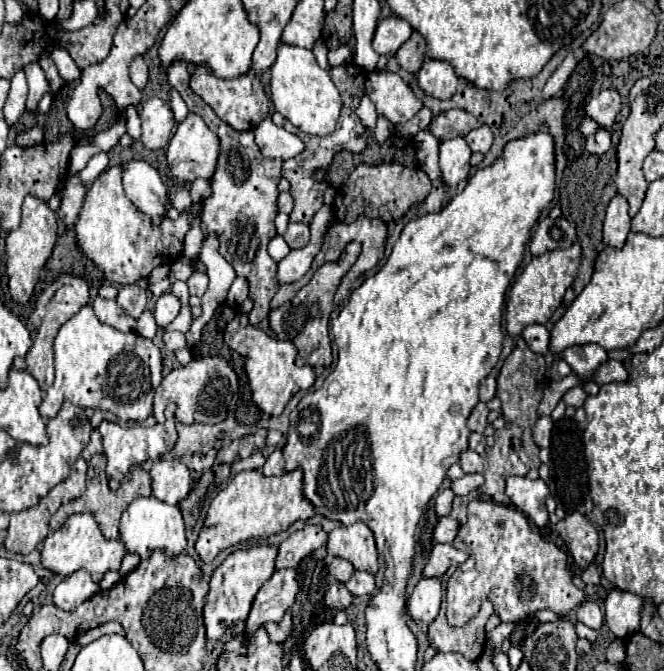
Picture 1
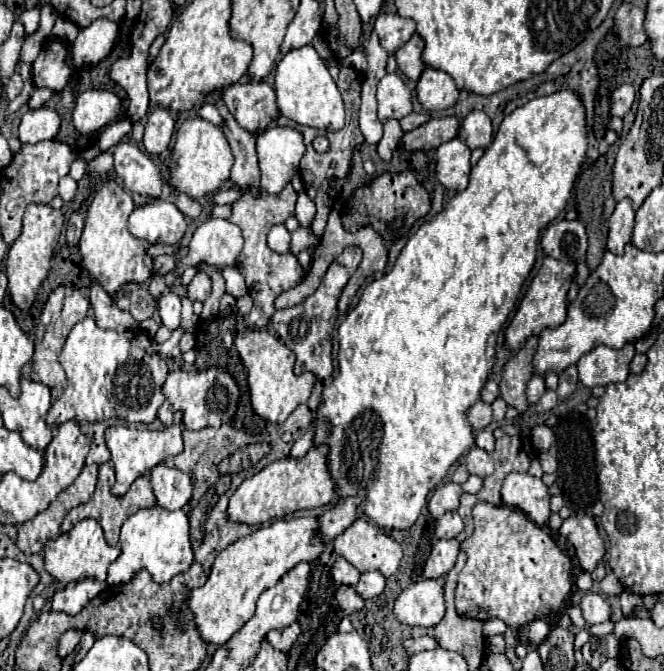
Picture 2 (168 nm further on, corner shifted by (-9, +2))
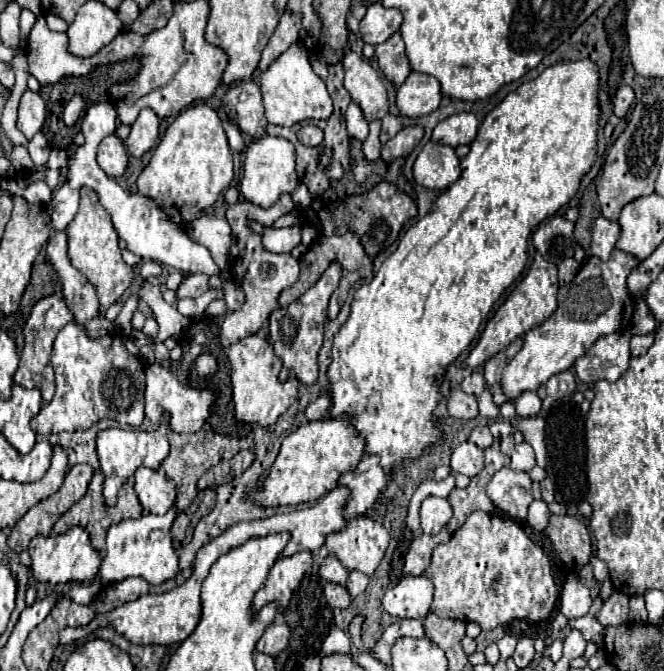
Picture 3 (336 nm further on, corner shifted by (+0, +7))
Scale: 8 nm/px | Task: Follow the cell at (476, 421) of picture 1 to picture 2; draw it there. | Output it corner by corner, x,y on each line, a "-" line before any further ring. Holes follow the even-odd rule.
480,400
480,402
476,402
474,406
468,408
466,418
468,418
468,422
474,430
482,430
492,422
492,406

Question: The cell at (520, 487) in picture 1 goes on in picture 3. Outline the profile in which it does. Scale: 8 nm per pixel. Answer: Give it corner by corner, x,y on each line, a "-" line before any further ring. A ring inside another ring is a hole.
503,467
489,481
487,495
501,513
509,513
509,517
513,519
525,519
527,509
533,501
531,477
523,471

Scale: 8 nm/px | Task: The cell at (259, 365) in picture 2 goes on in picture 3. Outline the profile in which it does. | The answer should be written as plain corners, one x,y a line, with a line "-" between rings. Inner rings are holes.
247,335
237,343
225,347
227,359
231,363
231,385
233,385
233,403
235,417
247,423
259,423
263,427
273,425
297,399
299,381
295,377
279,381
279,371
283,367
281,359
275,355
275,349
259,335

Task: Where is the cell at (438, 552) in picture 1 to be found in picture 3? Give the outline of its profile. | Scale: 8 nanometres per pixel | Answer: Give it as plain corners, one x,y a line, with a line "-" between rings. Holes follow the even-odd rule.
445,526
437,535
423,533
423,535
415,537
411,547
409,547
409,551
407,551
403,571
409,573
409,575
423,575
425,569
429,567
429,563
431,563
433,549
439,544
447,543
451,535
447,526

